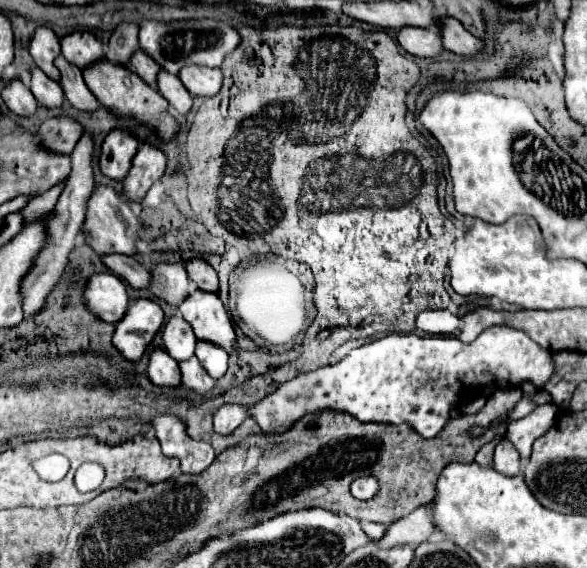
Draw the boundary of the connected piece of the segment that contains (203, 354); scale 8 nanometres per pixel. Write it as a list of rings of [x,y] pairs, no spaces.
[[[198,340],[196,356],[214,380],[224,376],[224,372],[228,368],[228,352],[224,348],[218,348],[216,344],[206,344],[206,340]]]

